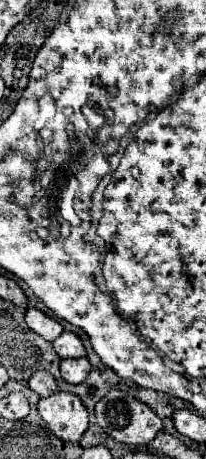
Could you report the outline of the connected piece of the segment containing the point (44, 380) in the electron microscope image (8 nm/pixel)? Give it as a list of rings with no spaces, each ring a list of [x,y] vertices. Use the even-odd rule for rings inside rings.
[[[34,371],[32,377],[30,377],[30,381],[28,381],[28,385],[30,385],[30,389],[36,391],[40,397],[48,397],[50,393],[58,391],[56,381],[54,381],[54,377],[52,377],[50,371]]]

